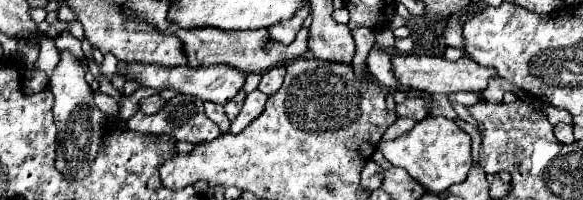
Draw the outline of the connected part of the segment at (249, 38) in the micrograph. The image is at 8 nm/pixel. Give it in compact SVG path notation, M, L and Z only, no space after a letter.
M205 28L205 66L215 66L215 64L227 64L243 74L253 74L253 72L267 72L269 68L277 66L279 62L295 60L303 56L309 50L309 28L301 28L297 32L297 38L291 44L279 44L269 38L267 30L249 30L249 32L229 32L229 30L213 30Z

